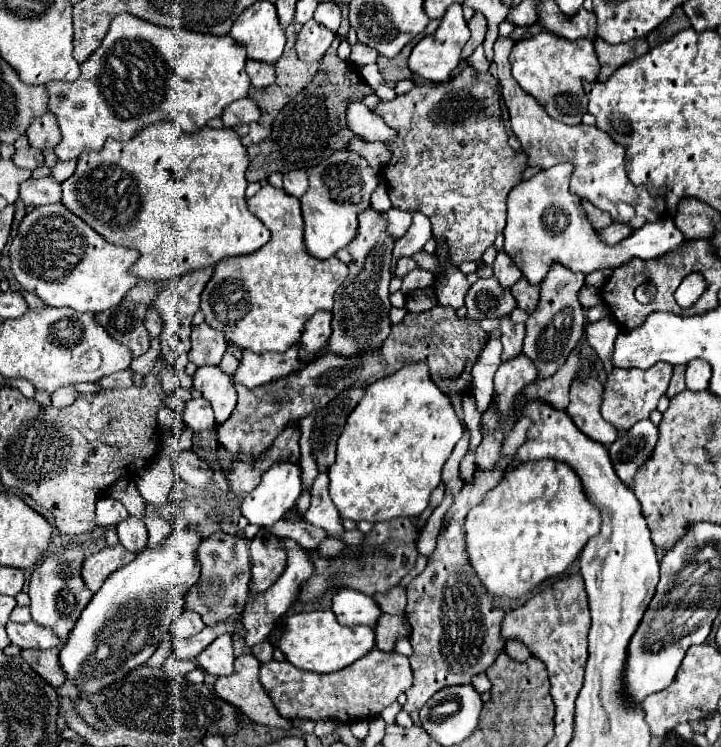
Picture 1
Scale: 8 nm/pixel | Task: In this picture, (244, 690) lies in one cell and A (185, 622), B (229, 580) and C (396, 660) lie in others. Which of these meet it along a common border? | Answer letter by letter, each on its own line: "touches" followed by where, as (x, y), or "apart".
A: apart
B: apart
C: touches (271, 696)

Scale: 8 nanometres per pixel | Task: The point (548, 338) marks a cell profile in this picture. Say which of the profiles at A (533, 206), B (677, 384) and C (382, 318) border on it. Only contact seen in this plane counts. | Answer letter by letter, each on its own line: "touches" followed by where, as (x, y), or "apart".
A: touches (562, 266)
B: apart
C: apart

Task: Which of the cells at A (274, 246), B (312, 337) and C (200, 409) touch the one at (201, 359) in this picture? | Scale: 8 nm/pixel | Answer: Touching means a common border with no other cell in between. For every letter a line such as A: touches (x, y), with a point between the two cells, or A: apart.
A: touches (217, 329)
B: apart
C: apart

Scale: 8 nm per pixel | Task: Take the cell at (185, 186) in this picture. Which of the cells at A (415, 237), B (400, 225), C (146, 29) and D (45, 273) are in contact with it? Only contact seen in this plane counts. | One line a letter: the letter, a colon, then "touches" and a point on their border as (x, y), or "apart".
A: apart
B: apart
C: touches (139, 131)
D: touches (105, 238)

